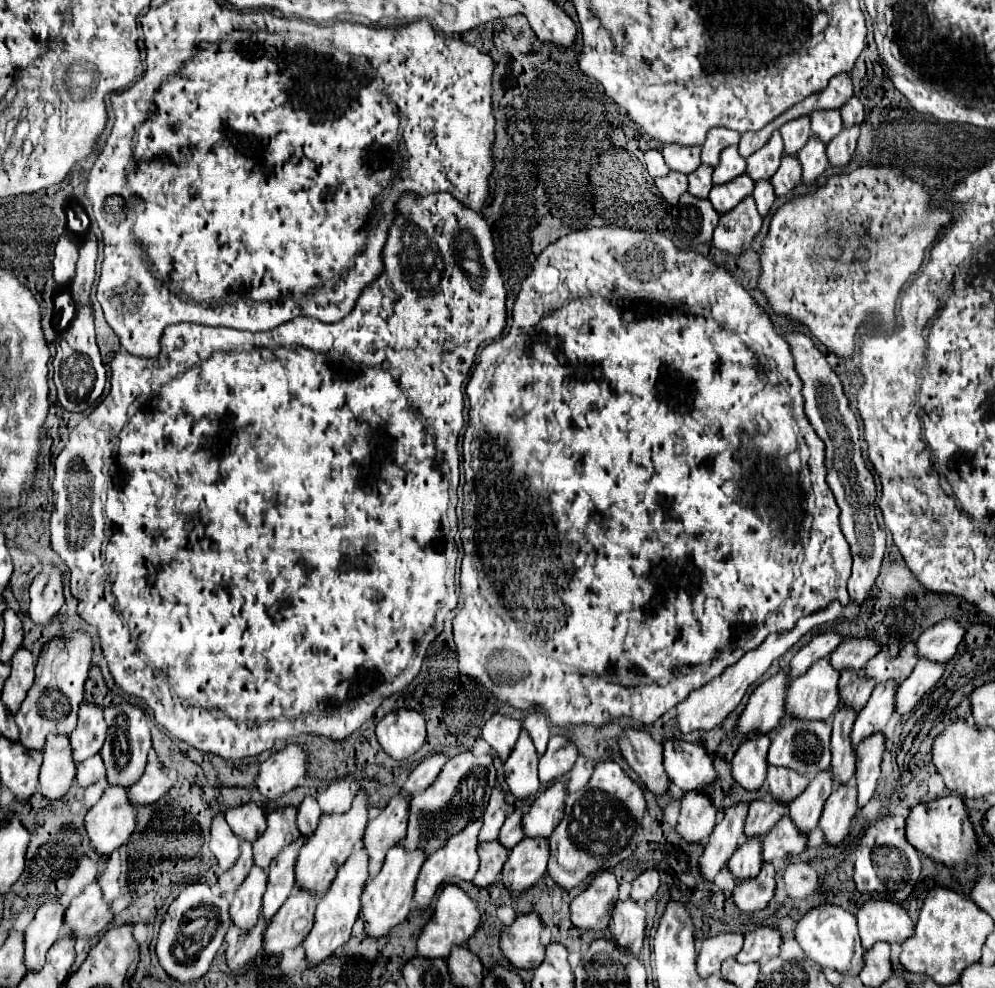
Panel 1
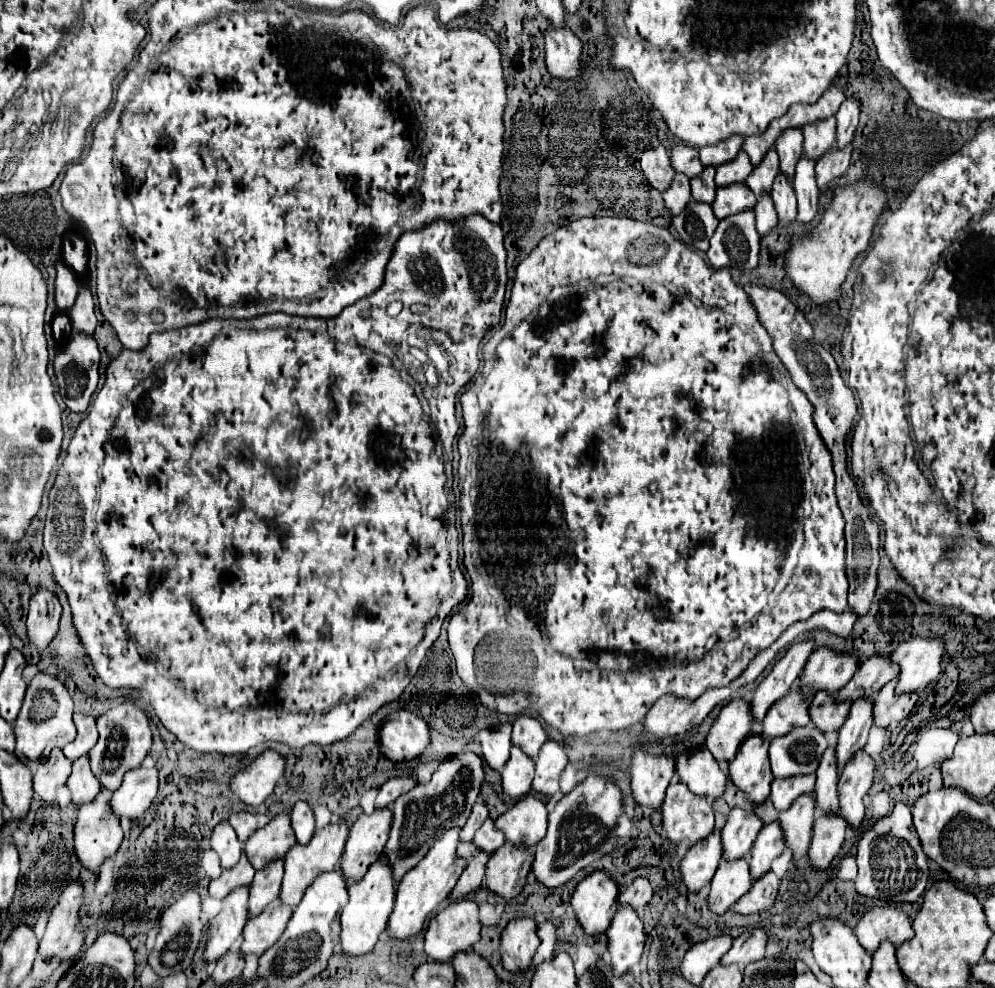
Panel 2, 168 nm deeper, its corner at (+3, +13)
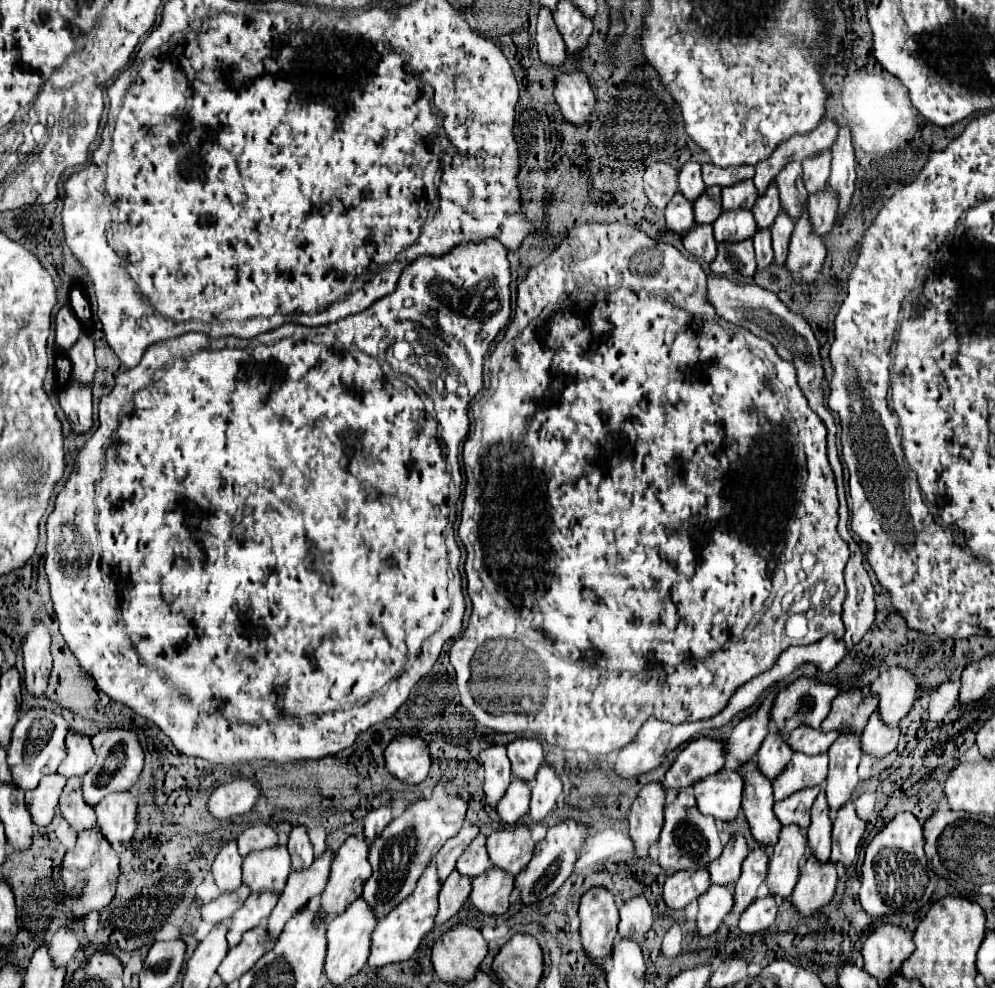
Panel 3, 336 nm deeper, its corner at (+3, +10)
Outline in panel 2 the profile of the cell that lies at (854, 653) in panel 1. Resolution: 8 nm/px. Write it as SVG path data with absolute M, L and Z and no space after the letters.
M818 648L808 658L804 672L798 678L800 692L804 698L814 696L820 690L826 690L834 696L856 672L858 662L850 654L836 654L830 648Z

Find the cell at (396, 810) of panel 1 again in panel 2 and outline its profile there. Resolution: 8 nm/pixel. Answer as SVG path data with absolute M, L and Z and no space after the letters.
M388 808L376 810L370 816L358 816L352 824L346 848L340 860L340 872L346 884L354 884L364 878L368 868L380 858L388 832L392 826L392 812Z

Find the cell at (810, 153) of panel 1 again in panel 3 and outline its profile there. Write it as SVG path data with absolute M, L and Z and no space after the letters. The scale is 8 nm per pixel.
M804 207L802 215L796 219L794 225L786 267L792 271L796 279L810 283L820 275L824 257L826 257L826 247L820 235L812 227L808 207Z

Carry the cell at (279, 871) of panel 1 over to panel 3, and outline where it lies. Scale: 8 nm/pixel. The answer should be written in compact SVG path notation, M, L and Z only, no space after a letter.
M264 889L264 891L252 893L246 899L242 909L238 909L236 915L232 915L232 927L228 929L228 943L230 943L230 947L238 945L240 937L248 929L252 929L252 927L256 927L256 925L260 925L260 923L264 923L268 919L270 911L274 909L274 905L278 901L278 895L280 893L276 893L276 891Z

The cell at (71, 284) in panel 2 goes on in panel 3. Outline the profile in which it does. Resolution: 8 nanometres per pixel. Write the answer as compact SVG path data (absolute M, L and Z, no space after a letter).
M62 305L62 309L58 309L56 313L56 347L58 351L68 351L68 347L72 347L72 343L76 343L76 335L80 335L82 331L82 323L80 319L76 319L74 311L70 305Z

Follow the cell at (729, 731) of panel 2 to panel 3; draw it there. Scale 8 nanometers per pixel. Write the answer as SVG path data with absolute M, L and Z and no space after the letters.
M700 737L696 741L690 741L686 749L676 757L662 783L666 789L686 789L694 781L720 771L724 767L724 761L726 741Z

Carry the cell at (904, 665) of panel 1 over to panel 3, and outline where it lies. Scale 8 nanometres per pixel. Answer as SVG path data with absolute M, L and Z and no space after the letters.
M854 687L848 691L842 691L834 701L832 701L832 711L824 719L822 729L840 729L842 733L846 731L856 731L862 733L870 713L876 709L876 695L868 691L868 687Z

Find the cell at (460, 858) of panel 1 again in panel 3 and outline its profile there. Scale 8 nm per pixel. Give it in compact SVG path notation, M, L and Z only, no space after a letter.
M430 861L426 871L422 873L414 893L410 897L406 897L398 907L394 907L376 925L376 931L372 933L372 953L368 959L370 967L382 967L388 963L408 961L416 953L422 937L434 927L434 919L438 913L438 891L440 891L440 879L438 879L438 871L436 871L436 861Z

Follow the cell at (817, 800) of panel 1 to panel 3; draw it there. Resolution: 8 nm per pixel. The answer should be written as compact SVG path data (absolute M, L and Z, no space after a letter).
M784 825L780 839L772 849L768 863L768 889L772 895L788 897L798 881L800 859L806 855L806 829L798 825Z

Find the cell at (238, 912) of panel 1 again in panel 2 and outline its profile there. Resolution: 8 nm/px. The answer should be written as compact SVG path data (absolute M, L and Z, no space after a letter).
M250 886L236 888L222 902L222 910L208 926L208 942L204 950L204 962L218 962L242 936L248 922L248 890Z

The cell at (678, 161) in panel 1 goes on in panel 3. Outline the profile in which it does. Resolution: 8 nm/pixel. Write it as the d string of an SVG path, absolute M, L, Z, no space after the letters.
M684 163L684 167L680 169L678 175L678 183L680 183L680 191L686 199L694 201L700 197L700 193L706 189L702 175L700 175L700 163Z

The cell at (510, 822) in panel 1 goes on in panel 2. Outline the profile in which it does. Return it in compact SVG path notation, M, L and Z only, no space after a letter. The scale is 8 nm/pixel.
M488 818L488 820L482 824L482 828L476 832L476 836L474 836L472 842L474 842L474 846L476 846L478 850L490 854L490 852L496 852L506 840L504 840L504 834L502 834L500 830L496 830L494 820Z

